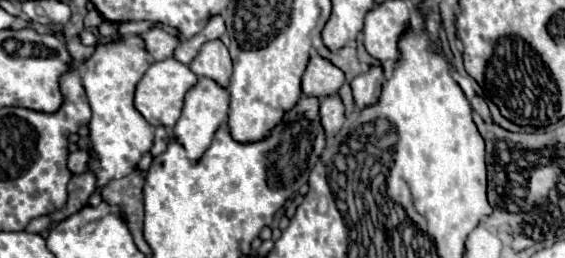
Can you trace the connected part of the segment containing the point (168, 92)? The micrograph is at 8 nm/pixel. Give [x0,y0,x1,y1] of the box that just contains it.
[135,59,197,129]

